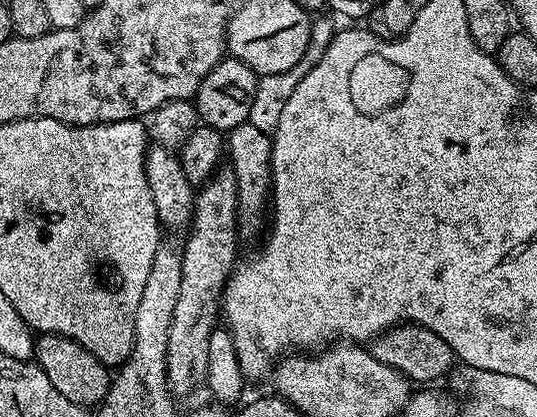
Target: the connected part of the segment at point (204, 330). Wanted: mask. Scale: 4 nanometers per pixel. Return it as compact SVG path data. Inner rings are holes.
M230 167L216 168L208 181L198 186L191 223L186 230L187 242L182 242L181 291L177 308L169 323L167 344L167 386L176 398L202 386L209 371L209 335L217 328L221 317L223 288L237 264L235 252L241 235L237 178Z

